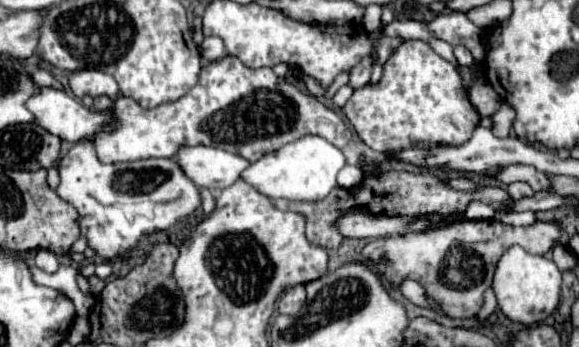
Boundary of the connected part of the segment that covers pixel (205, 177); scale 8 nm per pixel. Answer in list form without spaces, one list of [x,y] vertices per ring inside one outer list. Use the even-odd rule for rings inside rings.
[[[206,146],[178,148],[174,160],[196,186],[210,190],[224,190],[232,186],[250,166],[250,162],[238,154]]]

